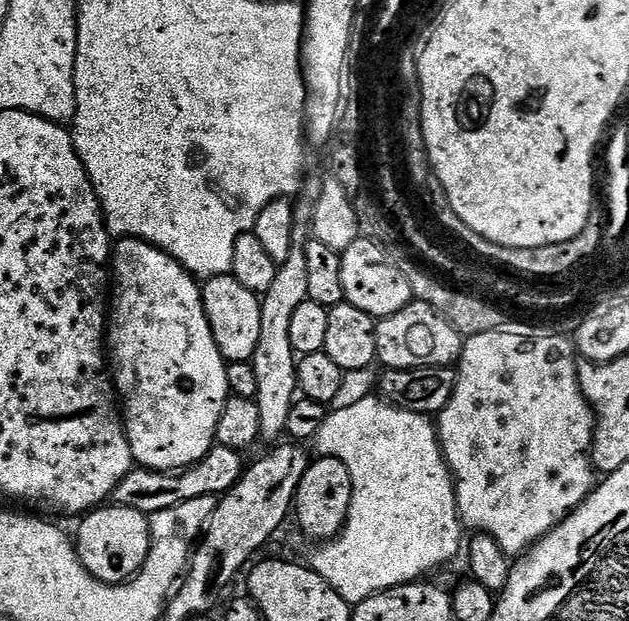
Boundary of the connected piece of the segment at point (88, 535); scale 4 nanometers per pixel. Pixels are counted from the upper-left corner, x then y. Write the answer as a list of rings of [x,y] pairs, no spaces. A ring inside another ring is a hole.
[[[101,506],[85,515],[80,529],[74,532],[76,553],[82,566],[94,578],[107,584],[123,584],[140,573],[152,548],[149,517],[138,510]]]

